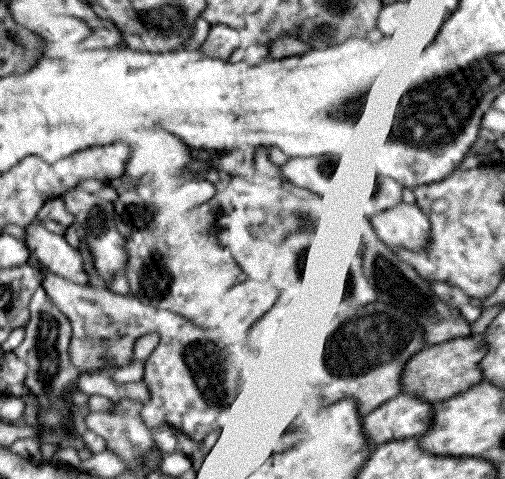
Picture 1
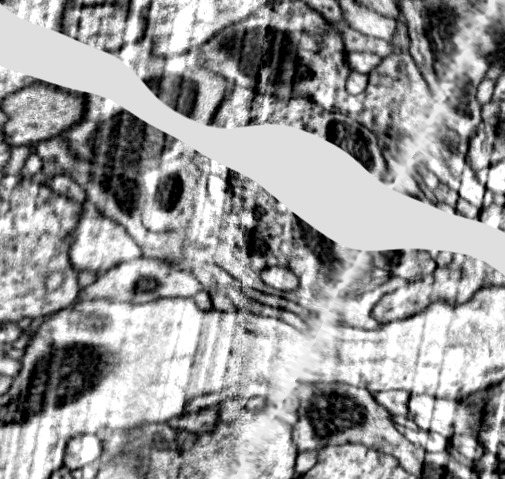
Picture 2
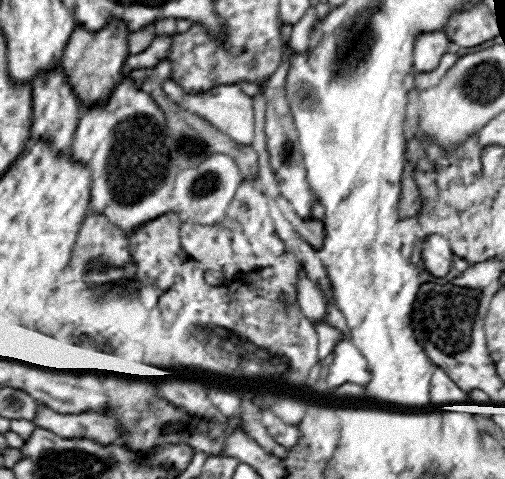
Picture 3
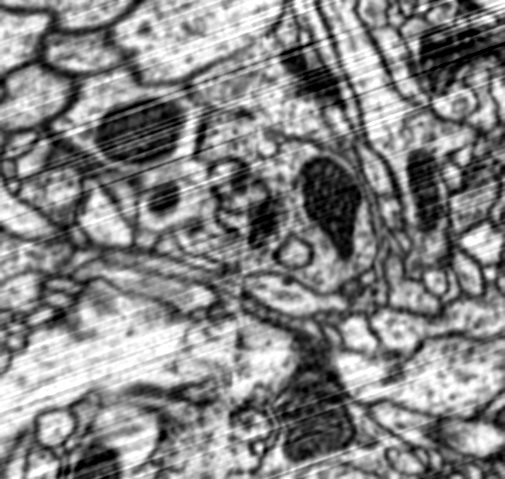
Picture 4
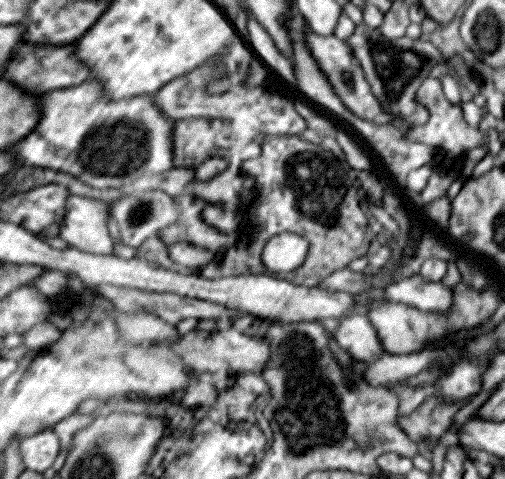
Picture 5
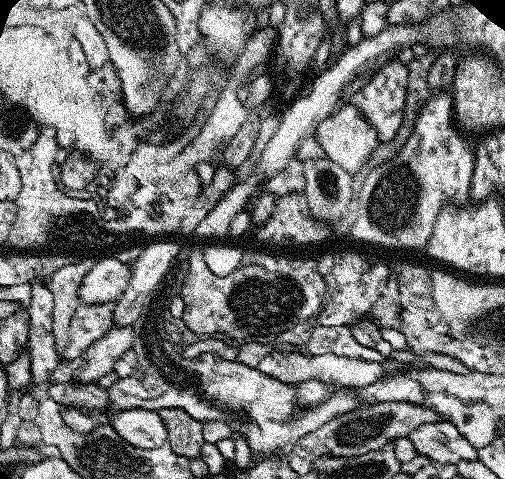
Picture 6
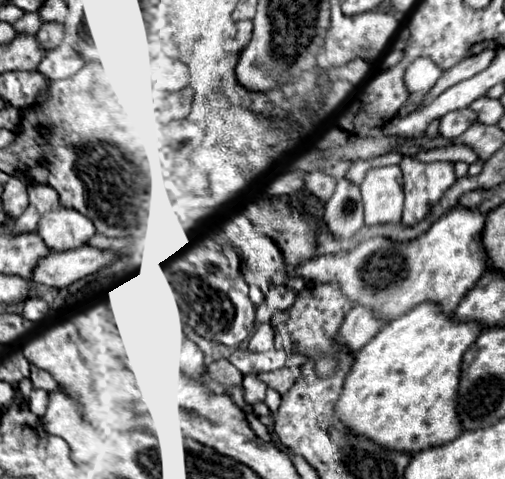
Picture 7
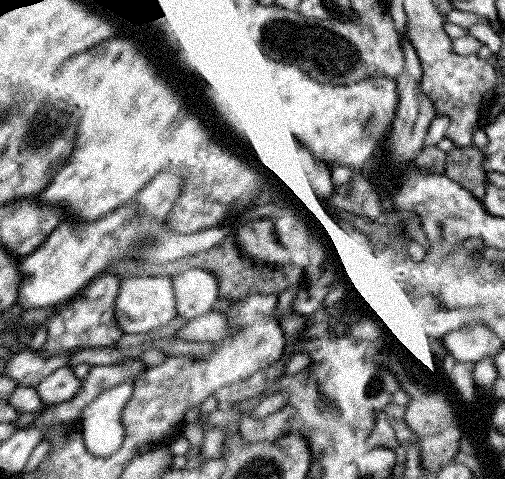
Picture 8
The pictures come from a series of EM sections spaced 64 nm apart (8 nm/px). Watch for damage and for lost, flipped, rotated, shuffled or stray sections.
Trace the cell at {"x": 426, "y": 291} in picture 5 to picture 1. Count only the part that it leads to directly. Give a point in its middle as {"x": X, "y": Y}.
{"x": 95, "y": 215}

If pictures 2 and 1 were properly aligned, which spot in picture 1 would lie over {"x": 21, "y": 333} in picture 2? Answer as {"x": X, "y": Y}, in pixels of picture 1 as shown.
{"x": 469, "y": 156}

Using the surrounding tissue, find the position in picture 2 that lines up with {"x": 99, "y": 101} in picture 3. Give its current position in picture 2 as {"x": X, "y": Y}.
{"x": 70, "y": 114}

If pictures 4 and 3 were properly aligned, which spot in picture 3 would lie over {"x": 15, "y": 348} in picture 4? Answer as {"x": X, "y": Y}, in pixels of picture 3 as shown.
{"x": 347, "y": 0}

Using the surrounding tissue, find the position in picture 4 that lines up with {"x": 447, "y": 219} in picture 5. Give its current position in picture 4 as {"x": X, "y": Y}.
{"x": 489, "y": 200}

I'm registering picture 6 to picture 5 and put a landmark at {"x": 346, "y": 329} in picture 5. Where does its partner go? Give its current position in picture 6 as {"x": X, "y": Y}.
{"x": 125, "y": 270}

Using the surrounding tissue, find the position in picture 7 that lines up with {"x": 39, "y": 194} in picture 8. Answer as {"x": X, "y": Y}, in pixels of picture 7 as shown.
{"x": 490, "y": 322}

